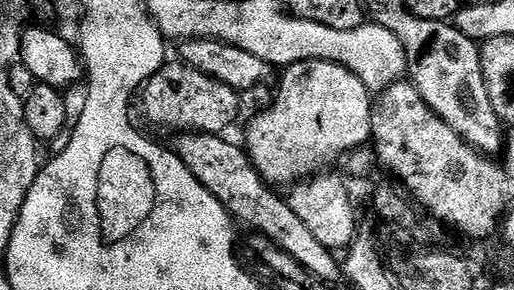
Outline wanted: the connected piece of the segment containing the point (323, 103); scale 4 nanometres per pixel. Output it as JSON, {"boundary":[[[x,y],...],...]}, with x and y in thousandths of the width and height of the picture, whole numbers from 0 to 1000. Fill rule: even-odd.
{"boundary":[[[588,210],[576,224],[556,228],[549,241],[551,283],[543,293],[543,324],[527,376],[508,393],[481,445],[477,510],[500,590],[529,645],[543,638],[572,641],[591,617],[611,614],[642,586],[669,552],[689,514],[704,514],[722,486],[724,324],[671,231],[638,210]]]}

